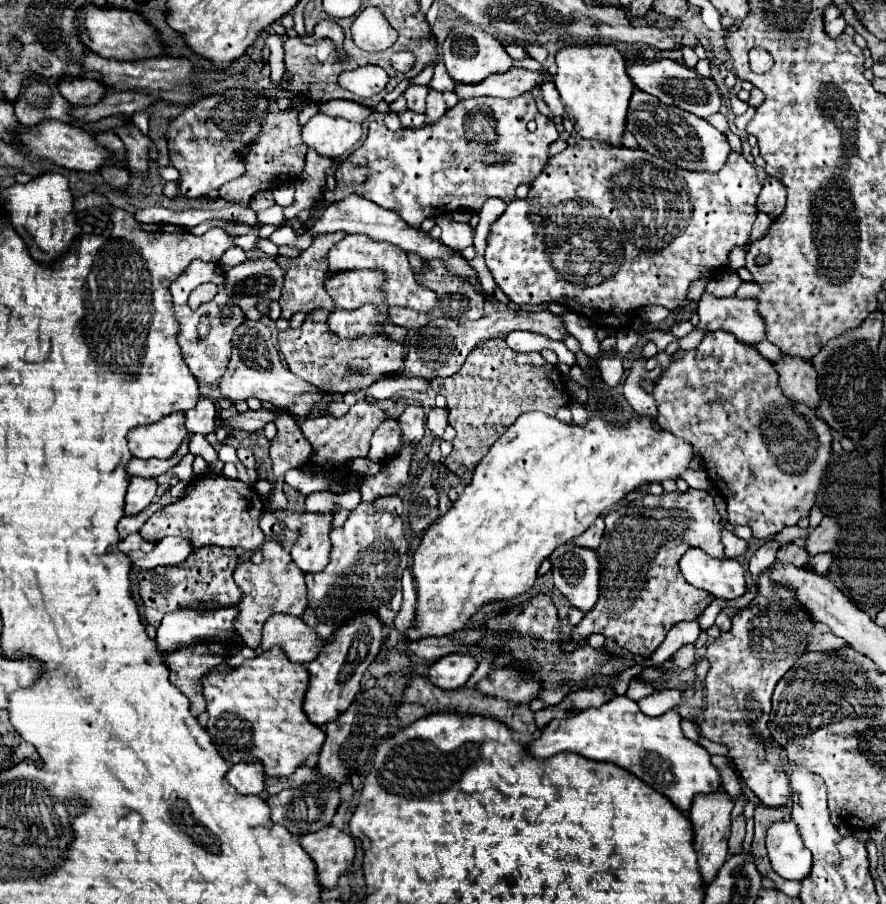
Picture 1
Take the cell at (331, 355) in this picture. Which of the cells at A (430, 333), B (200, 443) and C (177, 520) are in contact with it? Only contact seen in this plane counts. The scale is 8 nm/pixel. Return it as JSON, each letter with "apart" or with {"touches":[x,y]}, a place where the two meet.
{"A":{"touches":[402,366]},"B":"apart","C":"apart"}

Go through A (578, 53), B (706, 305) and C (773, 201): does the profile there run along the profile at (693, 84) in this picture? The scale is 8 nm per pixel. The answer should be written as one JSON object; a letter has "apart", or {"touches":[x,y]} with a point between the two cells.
{"A":{"touches":[629,75]},"B":"apart","C":"apart"}

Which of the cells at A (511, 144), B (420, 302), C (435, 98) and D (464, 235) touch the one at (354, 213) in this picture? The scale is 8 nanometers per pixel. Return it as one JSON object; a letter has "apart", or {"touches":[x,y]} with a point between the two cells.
{"A":{"touches":[374,203]},"B":{"touches":[379,240]},"C":"apart","D":{"touches":[449,246]}}

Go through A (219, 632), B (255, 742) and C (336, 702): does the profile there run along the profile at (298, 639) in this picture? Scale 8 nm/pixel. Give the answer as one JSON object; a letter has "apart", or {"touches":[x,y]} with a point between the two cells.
{"A":"apart","B":{"touches":[284,653]},"C":{"touches":[315,655]}}

